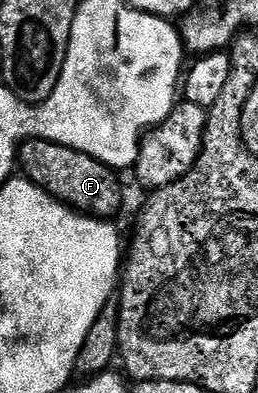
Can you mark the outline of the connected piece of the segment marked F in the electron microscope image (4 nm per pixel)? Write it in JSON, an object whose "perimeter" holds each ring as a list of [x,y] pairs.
{"perimeter":[[[28,139],[21,145],[19,167],[24,178],[39,185],[39,189],[43,189],[51,198],[58,199],[66,207],[72,207],[75,211],[88,213],[94,217],[113,217],[109,215],[115,214],[121,207],[121,183],[117,180],[118,172],[103,161],[99,161],[94,155],[88,155],[74,147],[59,145],[55,141],[46,139]]]}

